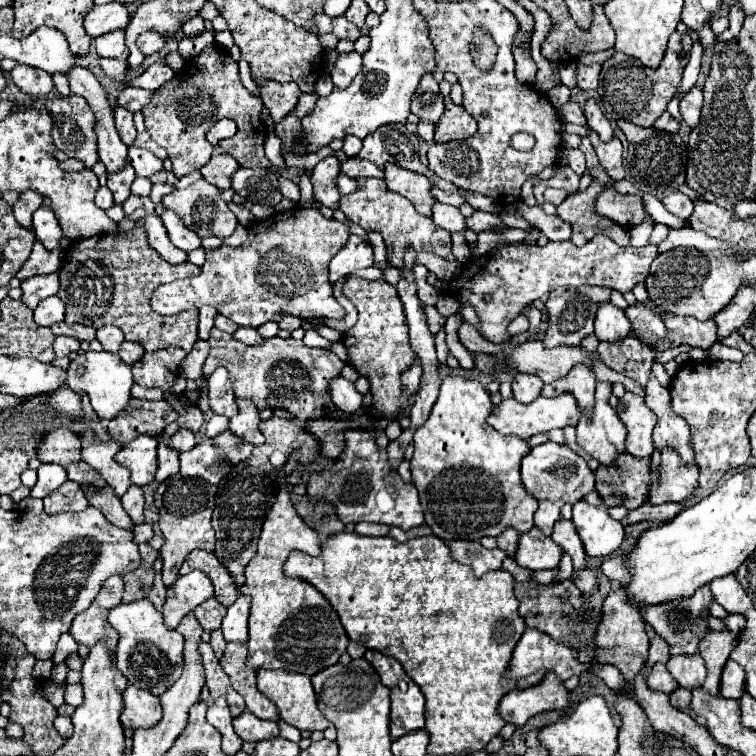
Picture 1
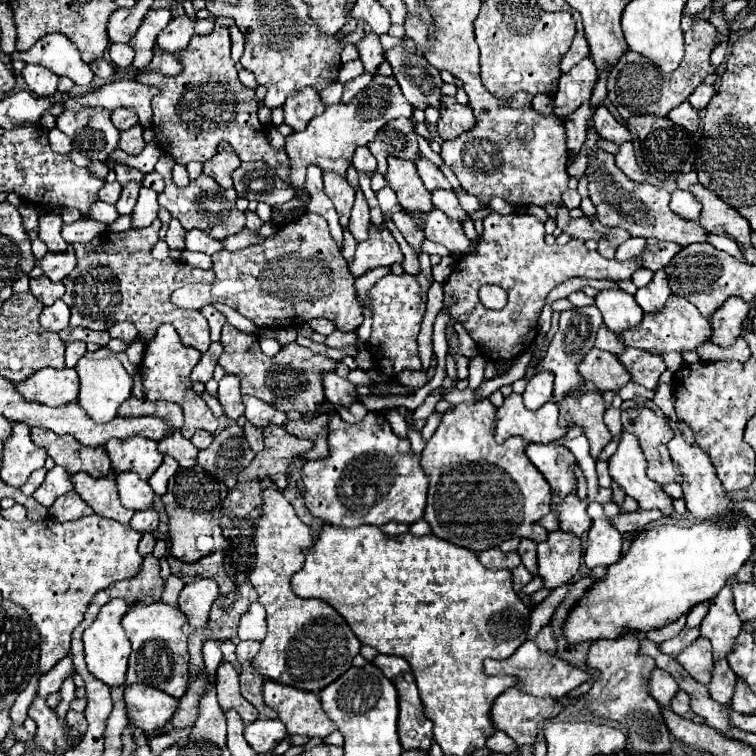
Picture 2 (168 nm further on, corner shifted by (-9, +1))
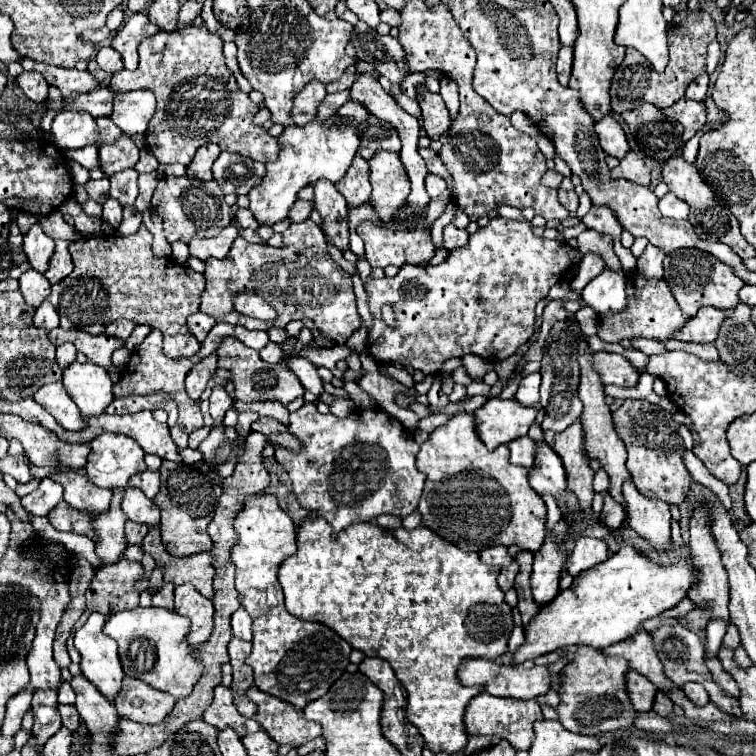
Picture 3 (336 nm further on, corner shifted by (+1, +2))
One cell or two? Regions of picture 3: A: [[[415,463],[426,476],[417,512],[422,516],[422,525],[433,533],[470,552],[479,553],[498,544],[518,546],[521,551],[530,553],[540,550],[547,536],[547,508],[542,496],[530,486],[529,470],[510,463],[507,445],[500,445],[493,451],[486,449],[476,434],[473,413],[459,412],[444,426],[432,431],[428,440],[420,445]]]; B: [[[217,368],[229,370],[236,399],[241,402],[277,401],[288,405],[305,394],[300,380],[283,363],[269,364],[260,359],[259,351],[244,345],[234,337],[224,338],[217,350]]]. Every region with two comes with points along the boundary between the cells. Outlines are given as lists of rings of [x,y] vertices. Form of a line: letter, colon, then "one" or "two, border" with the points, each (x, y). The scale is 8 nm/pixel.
A: one
B: one

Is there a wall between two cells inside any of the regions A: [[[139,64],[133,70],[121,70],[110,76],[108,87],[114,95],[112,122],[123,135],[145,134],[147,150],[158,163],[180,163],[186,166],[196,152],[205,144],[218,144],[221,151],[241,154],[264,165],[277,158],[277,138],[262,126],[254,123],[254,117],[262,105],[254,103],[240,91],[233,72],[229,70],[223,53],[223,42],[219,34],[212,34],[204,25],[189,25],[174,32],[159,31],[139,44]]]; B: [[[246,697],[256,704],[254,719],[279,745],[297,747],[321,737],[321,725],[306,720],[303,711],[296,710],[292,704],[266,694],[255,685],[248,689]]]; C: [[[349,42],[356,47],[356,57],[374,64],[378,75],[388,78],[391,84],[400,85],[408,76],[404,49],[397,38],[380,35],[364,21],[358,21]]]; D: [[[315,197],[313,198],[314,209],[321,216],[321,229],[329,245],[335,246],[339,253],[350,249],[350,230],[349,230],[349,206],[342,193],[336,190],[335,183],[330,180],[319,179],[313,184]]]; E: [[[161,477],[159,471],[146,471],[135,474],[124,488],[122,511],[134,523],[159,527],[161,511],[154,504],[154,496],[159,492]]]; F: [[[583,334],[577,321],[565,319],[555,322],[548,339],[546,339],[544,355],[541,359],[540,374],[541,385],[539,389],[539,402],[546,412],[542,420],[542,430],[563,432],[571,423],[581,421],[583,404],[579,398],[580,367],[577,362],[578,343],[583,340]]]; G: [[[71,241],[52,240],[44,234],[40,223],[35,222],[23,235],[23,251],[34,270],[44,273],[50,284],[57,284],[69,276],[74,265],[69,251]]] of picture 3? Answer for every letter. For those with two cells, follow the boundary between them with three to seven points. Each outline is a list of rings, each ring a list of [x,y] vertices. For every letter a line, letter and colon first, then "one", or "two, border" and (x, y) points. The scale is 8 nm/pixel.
A: two, border (112, 90), (147, 88), (154, 95), (156, 107), (147, 123), (145, 133)
B: one
C: one
D: one
E: two, border (128, 487), (137, 487), (152, 499)
F: one
G: two, border (55, 240), (53, 253), (49, 258), (45, 273)

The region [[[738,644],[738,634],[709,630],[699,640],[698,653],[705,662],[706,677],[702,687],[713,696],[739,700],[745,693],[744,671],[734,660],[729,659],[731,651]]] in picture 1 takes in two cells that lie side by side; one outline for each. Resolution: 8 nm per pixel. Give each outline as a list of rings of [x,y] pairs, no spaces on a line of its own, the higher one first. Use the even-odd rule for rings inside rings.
[[[729,629],[723,631],[709,630],[705,636],[699,640],[698,653],[705,662],[706,677],[702,687],[709,694],[718,696],[719,683],[723,667],[731,651],[738,644],[738,634],[730,632]]]
[[[727,659],[719,683],[719,696],[724,699],[739,700],[745,693],[744,671],[734,660]]]

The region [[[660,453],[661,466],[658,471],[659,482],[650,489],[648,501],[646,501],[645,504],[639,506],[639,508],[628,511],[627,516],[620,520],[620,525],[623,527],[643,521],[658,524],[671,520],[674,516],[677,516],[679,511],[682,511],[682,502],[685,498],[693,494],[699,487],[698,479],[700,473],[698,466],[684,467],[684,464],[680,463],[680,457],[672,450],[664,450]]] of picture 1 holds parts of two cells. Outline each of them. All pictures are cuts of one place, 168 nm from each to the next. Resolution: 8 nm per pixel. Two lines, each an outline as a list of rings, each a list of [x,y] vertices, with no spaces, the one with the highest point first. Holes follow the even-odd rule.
[[[672,450],[660,453],[659,482],[650,489],[648,502],[654,505],[682,503],[699,487],[698,466],[684,467],[684,464],[680,463],[680,457]]]
[[[646,501],[639,508],[628,511],[627,516],[620,520],[620,525],[627,527],[630,524],[638,522],[650,521],[656,524],[671,520],[677,516],[679,511],[682,511],[682,503],[668,502],[662,505],[654,505]]]

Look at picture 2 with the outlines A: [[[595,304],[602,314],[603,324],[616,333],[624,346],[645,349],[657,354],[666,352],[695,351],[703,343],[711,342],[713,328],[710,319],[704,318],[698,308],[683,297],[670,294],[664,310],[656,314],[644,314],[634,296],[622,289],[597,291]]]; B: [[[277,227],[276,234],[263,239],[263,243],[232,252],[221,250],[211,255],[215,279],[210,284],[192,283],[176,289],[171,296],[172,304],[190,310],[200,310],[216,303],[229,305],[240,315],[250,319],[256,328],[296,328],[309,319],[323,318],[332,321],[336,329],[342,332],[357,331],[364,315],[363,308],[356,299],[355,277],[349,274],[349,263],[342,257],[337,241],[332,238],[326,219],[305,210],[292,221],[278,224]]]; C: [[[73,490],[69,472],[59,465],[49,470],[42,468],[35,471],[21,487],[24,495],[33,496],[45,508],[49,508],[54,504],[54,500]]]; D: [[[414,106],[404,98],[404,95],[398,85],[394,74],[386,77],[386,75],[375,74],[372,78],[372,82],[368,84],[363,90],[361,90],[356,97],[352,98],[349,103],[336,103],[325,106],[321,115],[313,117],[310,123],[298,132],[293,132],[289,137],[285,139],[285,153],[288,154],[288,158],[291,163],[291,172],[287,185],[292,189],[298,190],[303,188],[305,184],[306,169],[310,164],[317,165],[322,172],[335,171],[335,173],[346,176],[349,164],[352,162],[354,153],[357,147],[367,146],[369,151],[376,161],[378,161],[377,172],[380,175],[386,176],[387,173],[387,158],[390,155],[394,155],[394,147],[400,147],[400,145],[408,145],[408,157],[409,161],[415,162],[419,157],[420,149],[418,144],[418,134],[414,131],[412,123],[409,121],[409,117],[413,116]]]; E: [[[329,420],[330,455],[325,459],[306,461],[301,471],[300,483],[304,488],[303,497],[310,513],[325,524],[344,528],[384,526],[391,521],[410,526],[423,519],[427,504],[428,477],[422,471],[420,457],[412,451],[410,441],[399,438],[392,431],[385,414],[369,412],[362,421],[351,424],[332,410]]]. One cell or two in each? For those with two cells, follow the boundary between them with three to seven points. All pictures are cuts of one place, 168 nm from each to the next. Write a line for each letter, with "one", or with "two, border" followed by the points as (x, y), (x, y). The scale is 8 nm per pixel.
A: two, border (645, 314), (639, 323), (628, 328), (620, 337)
B: one
C: two, border (47, 470), (41, 483), (33, 495)
D: two, border (407, 118), (399, 117), (388, 121), (367, 145)
E: one

